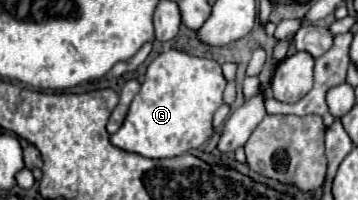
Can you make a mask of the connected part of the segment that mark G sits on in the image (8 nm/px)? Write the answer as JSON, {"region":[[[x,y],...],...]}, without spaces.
{"region":[[[176,49],[164,51],[148,65],[142,89],[134,97],[122,127],[110,137],[110,141],[124,151],[150,159],[188,153],[212,137],[212,117],[222,105],[224,87],[226,79],[214,59],[192,57]]]}

